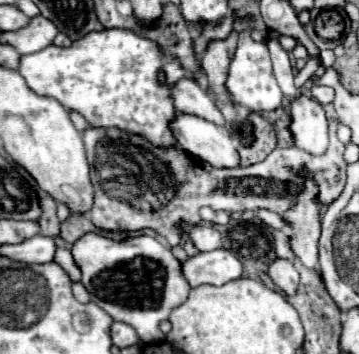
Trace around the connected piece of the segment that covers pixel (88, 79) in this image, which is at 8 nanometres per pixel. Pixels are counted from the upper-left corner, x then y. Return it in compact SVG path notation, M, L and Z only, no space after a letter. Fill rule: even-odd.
M104 29L100 33L84 35L82 39L74 41L70 47L48 45L42 51L22 55L22 63L20 63L18 71L26 79L28 87L34 93L52 97L58 103L62 103L66 109L74 109L74 111L82 113L92 127L126 129L130 133L138 133L142 137L146 137L152 145L158 145L158 147L168 147L168 145L176 143L172 129L170 129L170 121L176 117L176 109L170 99L170 89L182 77L190 77L190 73L180 65L178 57L166 57L164 51L156 43L152 43L132 31ZM160 69L166 73L166 83L158 83Z

